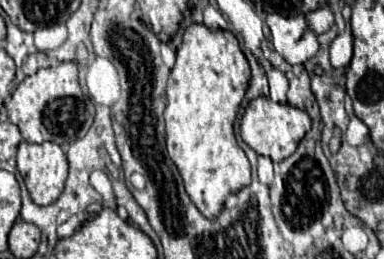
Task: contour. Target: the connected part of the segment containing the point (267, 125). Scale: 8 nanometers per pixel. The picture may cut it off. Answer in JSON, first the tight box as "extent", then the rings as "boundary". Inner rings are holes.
{"extent":[241,97,311,163],"boundary":[[[257,97],[249,103],[245,109],[245,115],[241,119],[241,139],[257,153],[269,157],[273,163],[279,163],[281,159],[287,159],[297,149],[297,143],[305,137],[305,133],[311,127],[311,119],[305,111],[275,103],[267,97]]]}

